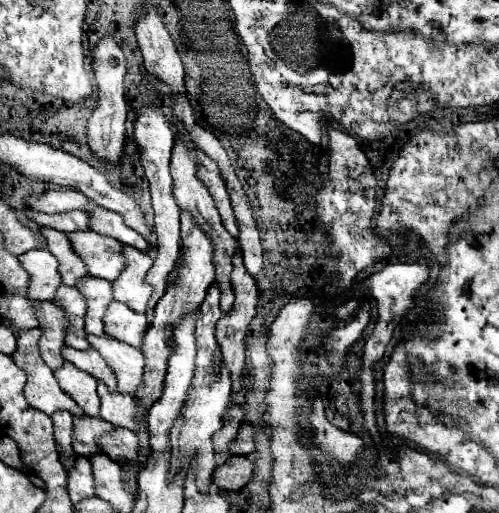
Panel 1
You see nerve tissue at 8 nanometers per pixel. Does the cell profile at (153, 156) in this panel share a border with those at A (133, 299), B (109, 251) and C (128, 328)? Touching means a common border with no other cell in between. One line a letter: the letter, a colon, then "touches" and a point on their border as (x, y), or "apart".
A: touches (148, 284)
B: apart
C: touches (146, 320)

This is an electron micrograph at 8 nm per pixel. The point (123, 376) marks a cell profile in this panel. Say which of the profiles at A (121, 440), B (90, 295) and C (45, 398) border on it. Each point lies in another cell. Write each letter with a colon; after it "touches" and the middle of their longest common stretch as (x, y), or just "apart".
A: apart
B: touches (95, 334)
C: apart

